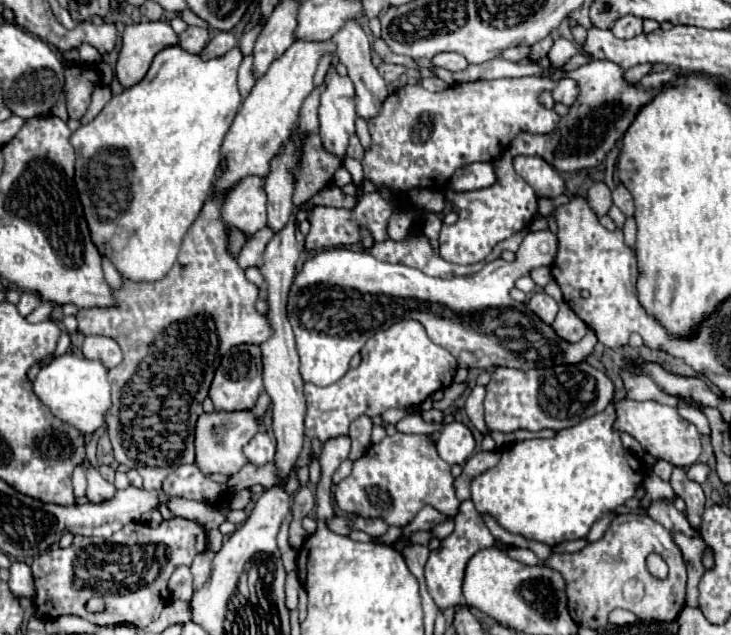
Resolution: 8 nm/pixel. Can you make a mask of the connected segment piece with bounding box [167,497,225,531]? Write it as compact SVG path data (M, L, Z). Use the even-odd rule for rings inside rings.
M167 497L167 507L173 515L197 521L199 525L203 525L207 531L217 529L223 521L225 515L219 509L213 509L207 503L199 503L199 501L189 501L183 497Z

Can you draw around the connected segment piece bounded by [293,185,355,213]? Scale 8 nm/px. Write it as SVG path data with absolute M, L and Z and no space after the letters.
M327 185L325 189L315 193L309 201L305 201L299 207L295 207L293 213L301 211L301 209L313 209L313 207L319 207L319 205L321 207L345 207L345 209L353 209L355 207L355 197L343 195L337 185Z

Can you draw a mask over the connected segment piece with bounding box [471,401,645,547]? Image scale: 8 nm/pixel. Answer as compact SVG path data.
M611 401L611 403L607 405L605 411L597 413L597 415L593 415L593 417L581 421L581 423L577 423L577 425L571 427L571 429L563 429L563 431L559 431L553 439L527 439L527 441L519 441L519 443L511 445L509 449L503 451L501 461L499 461L493 469L485 471L481 477L477 477L477 479L473 481L473 485L471 485L471 499L473 499L475 507L477 507L477 511L479 511L479 513L487 513L487 515L491 515L491 517L493 517L493 519L495 519L505 531L509 531L509 533L517 533L517 535L523 535L523 537L527 537L527 539L541 541L541 543L545 543L545 545L549 545L549 547L559 545L559 543L563 543L563 541L585 539L587 533L589 533L589 529L591 529L591 525L593 525L595 521L599 521L605 513L609 513L611 509L615 509L615 507L623 505L627 499L631 499L631 497L635 495L637 487L641 487L641 483L643 483L643 475L645 475L645 473L643 473L643 463L641 463L631 451L627 451L627 449L621 445L619 431L613 429L615 419L617 419L617 403Z

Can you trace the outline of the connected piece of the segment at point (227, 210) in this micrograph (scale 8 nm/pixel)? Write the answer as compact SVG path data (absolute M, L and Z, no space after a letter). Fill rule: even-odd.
M257 175L243 177L223 195L221 201L221 219L243 233L249 233L249 237L267 223L267 195L263 183L265 181Z

